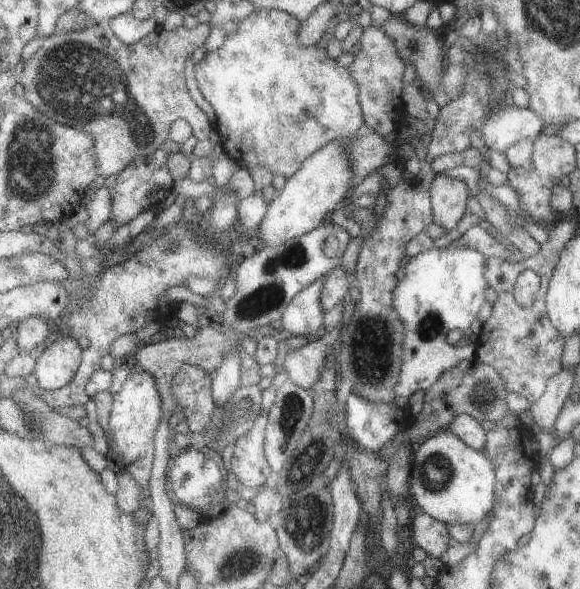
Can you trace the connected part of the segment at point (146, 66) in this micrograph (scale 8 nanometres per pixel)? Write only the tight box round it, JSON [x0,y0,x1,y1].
[18,20,210,176]

